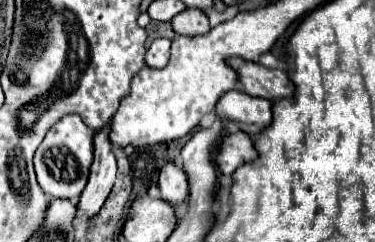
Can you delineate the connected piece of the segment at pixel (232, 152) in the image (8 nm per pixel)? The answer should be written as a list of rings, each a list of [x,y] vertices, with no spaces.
[[[235,131],[221,139],[215,165],[221,175],[231,175],[237,167],[253,159],[257,159],[257,151],[253,149],[253,139],[243,131]]]

